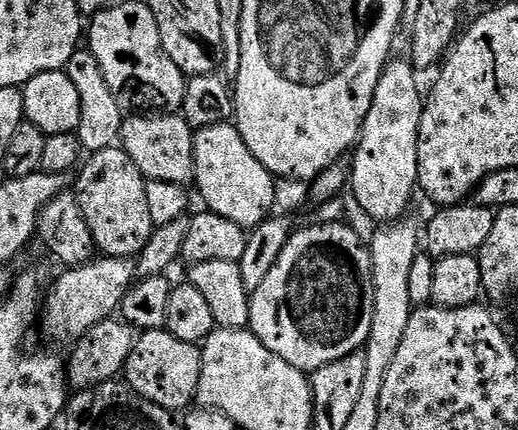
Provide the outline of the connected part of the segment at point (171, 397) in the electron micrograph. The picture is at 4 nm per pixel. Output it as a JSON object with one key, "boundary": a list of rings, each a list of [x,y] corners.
{"boundary":[[[165,329],[160,331],[143,331],[135,338],[134,348],[126,362],[124,382],[127,387],[131,387],[140,397],[160,405],[166,411],[182,413],[197,400],[201,372],[202,347],[199,344],[180,341],[180,337],[176,337],[171,331]]]}

